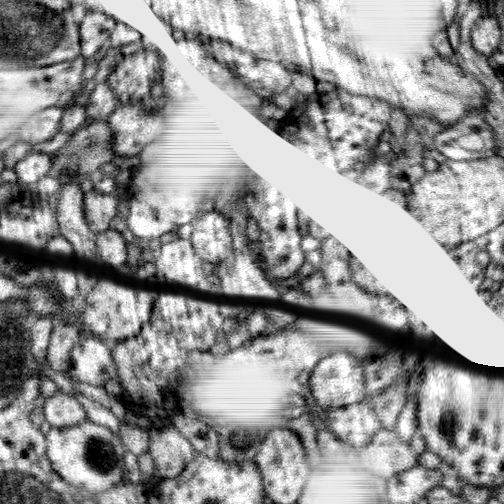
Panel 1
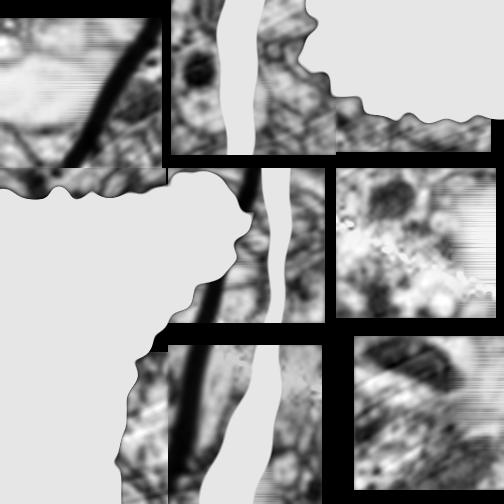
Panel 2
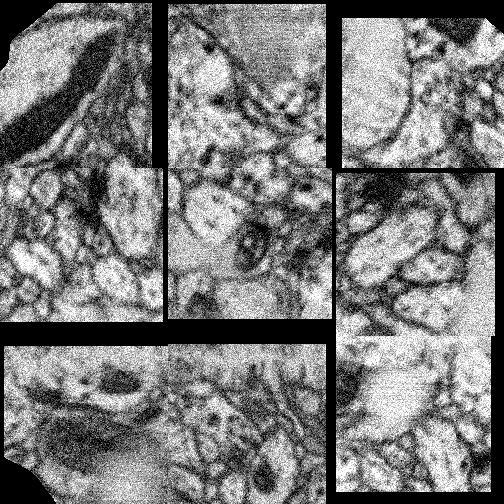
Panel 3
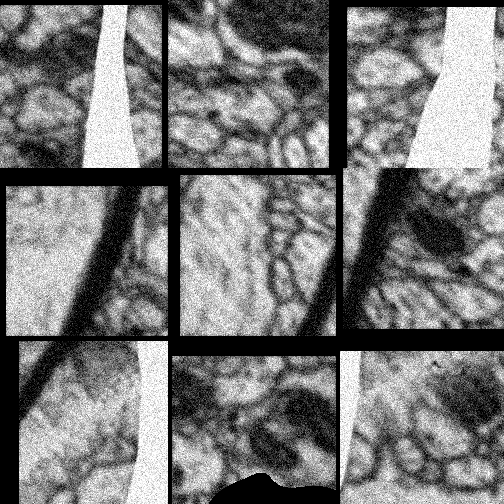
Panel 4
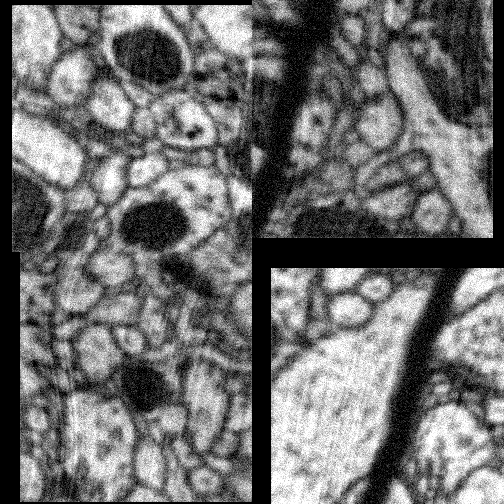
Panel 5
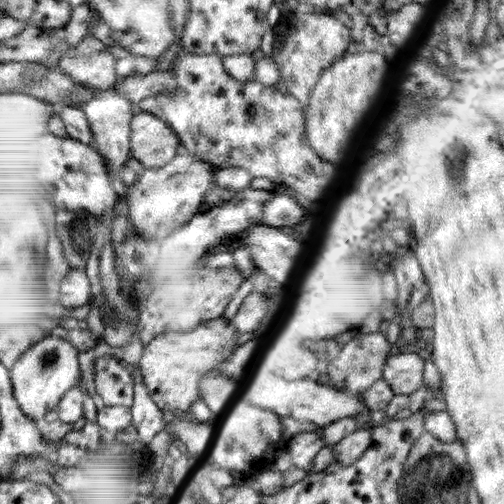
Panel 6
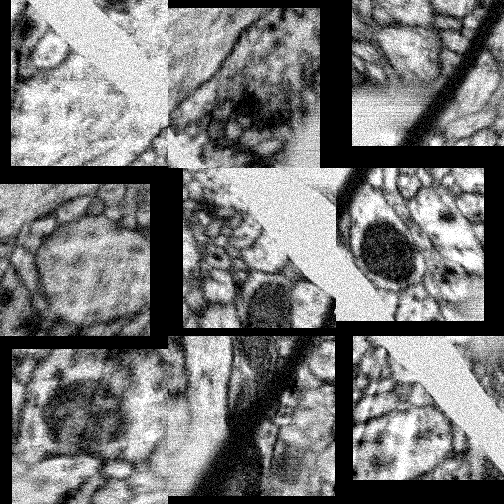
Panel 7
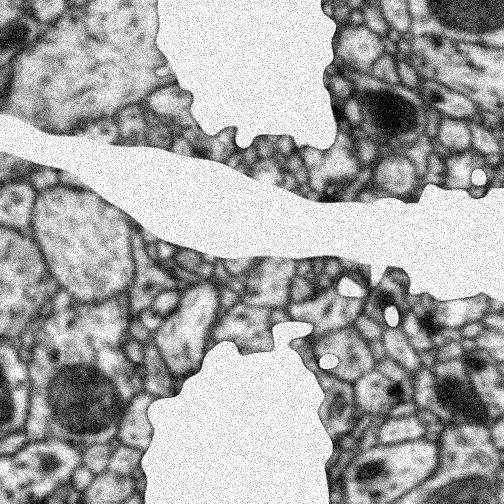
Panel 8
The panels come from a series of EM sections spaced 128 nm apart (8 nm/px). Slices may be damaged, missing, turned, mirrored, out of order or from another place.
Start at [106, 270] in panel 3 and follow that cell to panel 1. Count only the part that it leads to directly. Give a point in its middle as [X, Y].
[99, 208]

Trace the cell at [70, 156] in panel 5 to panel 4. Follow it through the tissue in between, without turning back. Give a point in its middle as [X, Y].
[178, 45]

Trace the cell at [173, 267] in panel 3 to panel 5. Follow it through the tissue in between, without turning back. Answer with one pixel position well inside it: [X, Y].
[35, 40]

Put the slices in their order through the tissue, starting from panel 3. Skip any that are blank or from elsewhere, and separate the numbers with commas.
3, 2, 6, 1, 8, 4, 7, 5

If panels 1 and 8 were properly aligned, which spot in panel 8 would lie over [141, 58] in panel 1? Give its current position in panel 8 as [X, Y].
[351, 25]

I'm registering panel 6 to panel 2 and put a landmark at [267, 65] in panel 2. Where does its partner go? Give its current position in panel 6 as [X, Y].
[122, 163]

